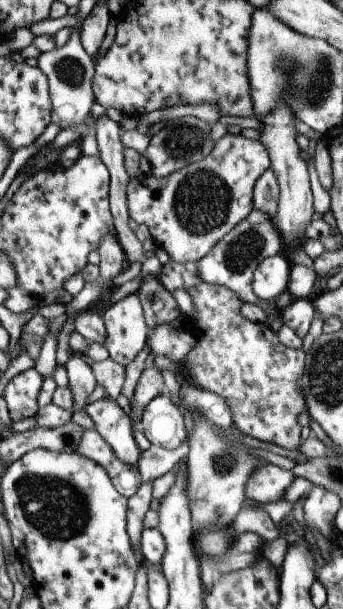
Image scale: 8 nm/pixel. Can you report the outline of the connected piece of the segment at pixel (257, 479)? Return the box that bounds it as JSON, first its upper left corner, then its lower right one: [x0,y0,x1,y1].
[245,464,295,504]

